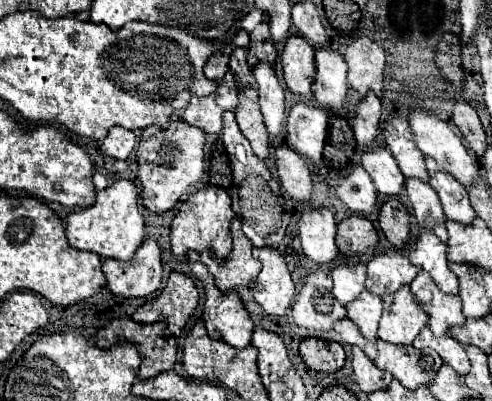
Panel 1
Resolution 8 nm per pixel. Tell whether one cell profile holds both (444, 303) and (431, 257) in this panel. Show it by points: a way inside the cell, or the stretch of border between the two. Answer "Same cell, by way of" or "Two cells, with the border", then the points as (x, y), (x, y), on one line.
Two cells, with the border (422, 270), (427, 271), (433, 278), (433, 281), (443, 291), (450, 294), (458, 294)

